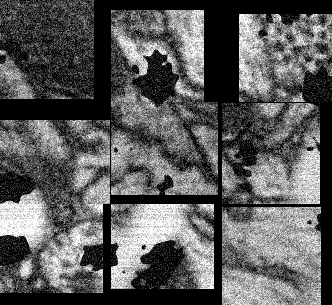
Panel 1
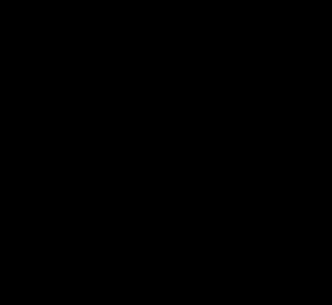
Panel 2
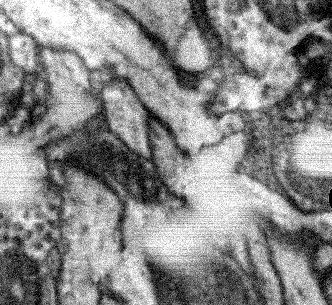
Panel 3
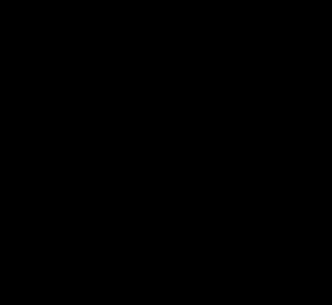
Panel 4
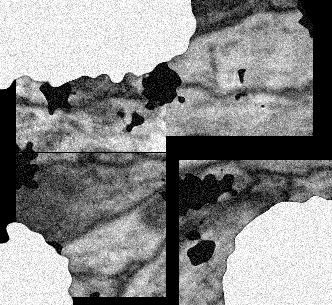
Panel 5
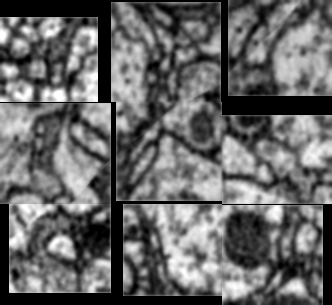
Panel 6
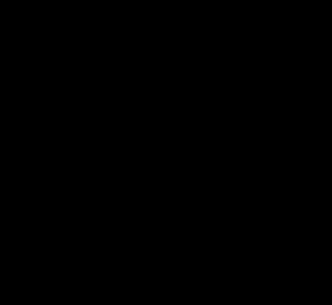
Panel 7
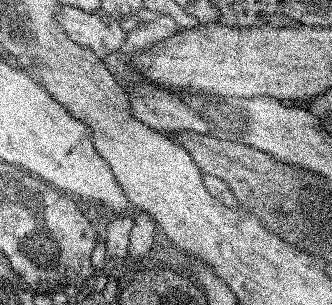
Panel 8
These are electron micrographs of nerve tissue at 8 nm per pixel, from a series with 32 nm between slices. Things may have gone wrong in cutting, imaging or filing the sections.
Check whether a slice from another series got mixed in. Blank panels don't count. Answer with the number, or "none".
6

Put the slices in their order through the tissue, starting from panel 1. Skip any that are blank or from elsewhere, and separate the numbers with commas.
1, 3, 5, 8

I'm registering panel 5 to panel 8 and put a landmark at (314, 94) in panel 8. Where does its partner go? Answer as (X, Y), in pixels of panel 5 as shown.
(123, 292)

